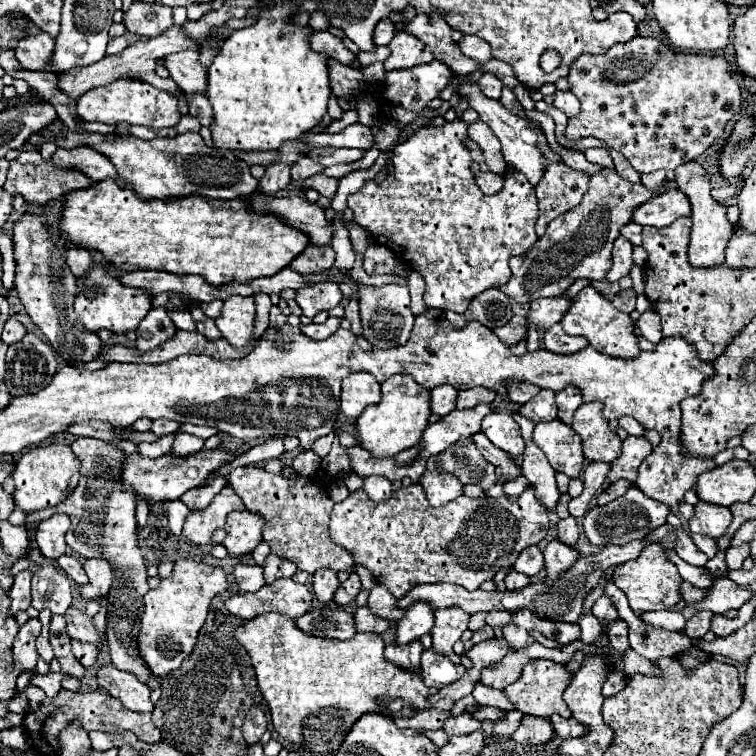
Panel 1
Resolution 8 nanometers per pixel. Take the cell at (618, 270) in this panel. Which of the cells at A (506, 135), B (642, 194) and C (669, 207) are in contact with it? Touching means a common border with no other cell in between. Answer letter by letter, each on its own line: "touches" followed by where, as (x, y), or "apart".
A: apart
B: touches (611, 256)
C: apart

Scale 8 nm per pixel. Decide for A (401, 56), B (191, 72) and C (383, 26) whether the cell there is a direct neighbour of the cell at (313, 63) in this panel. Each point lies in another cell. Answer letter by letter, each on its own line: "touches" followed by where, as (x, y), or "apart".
A: apart
B: touches (207, 80)
C: apart

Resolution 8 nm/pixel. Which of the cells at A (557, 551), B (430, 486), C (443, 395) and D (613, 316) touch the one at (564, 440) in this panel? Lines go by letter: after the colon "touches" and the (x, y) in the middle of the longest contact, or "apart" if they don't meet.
A: apart
B: apart
C: apart
D: apart

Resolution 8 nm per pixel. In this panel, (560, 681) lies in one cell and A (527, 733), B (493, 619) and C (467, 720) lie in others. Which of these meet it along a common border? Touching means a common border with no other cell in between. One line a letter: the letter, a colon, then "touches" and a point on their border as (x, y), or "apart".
A: touches (537, 715)
B: apart
C: apart

